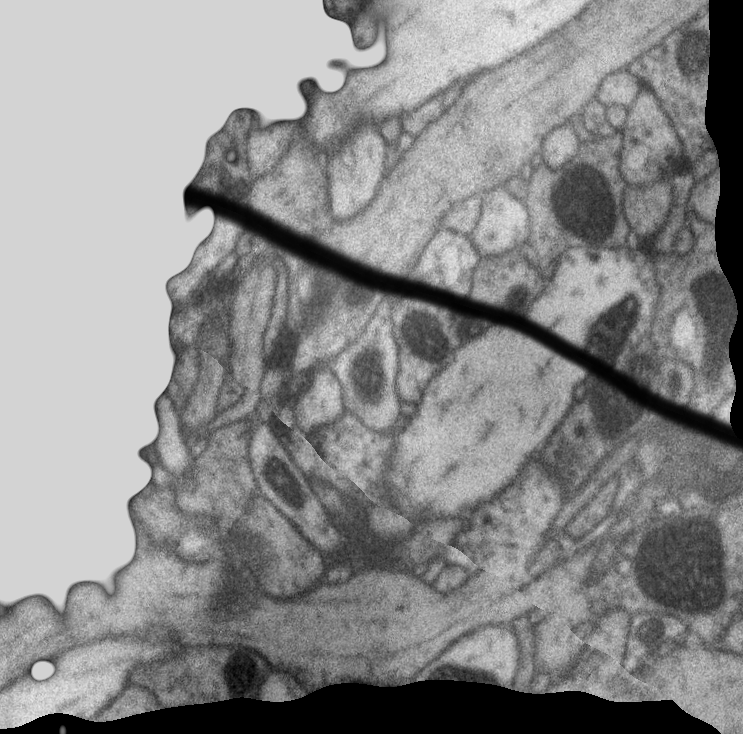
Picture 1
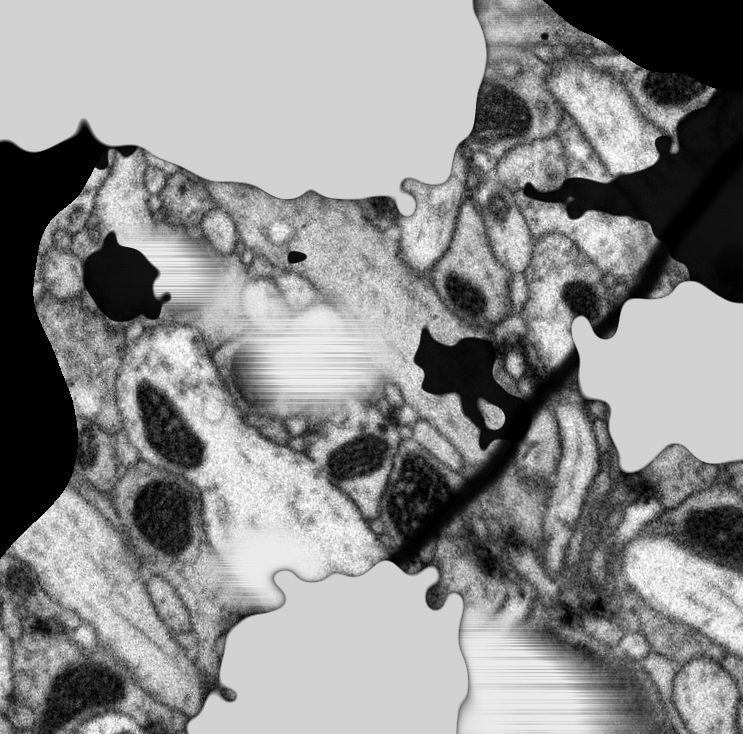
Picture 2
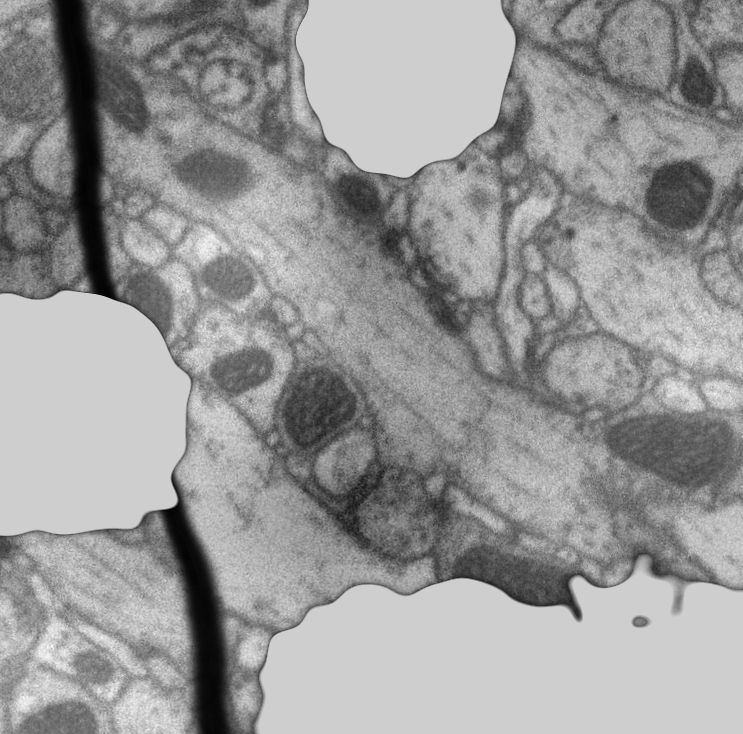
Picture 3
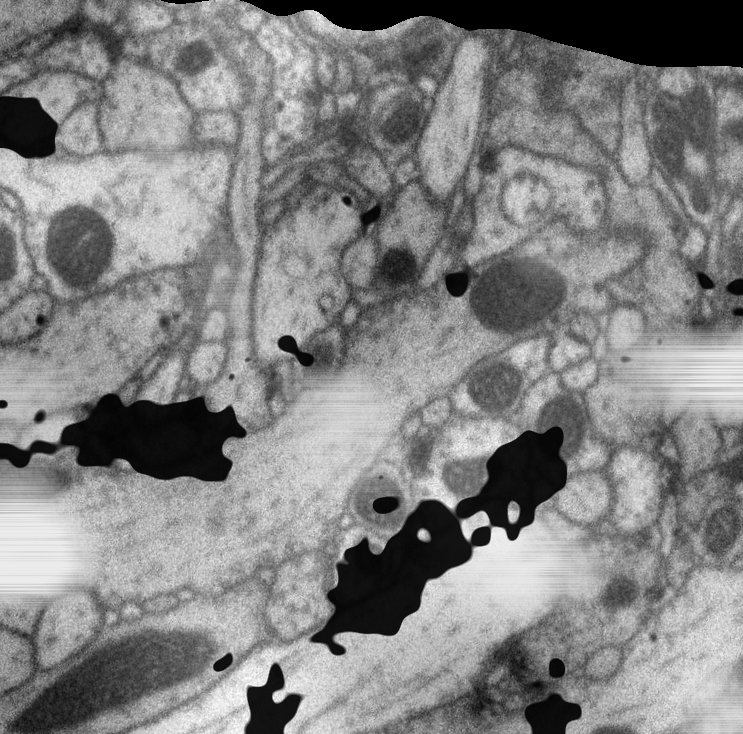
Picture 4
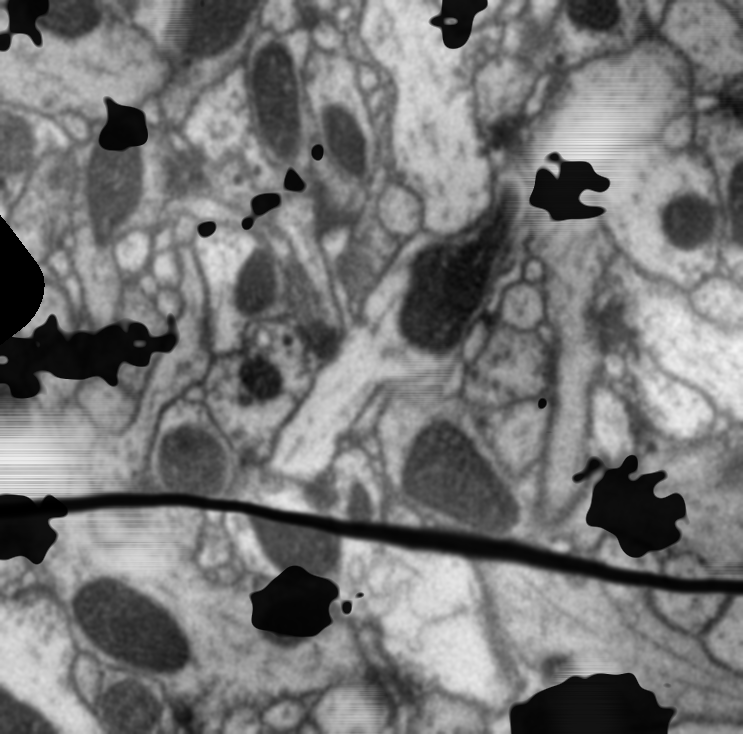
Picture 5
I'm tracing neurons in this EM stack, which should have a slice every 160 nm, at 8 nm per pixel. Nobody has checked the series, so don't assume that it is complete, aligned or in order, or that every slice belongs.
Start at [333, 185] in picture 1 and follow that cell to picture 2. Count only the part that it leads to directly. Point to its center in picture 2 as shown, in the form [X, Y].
[431, 190]

